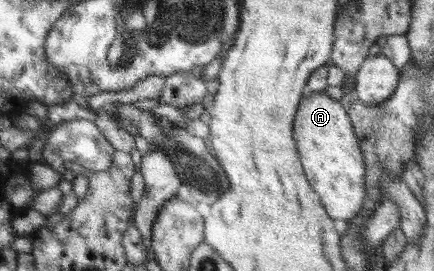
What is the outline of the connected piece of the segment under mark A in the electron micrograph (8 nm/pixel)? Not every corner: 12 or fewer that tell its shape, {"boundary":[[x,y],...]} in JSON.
{"boundary":[[303,97],[293,138],[332,219],[361,211],[365,162],[346,106]]}

